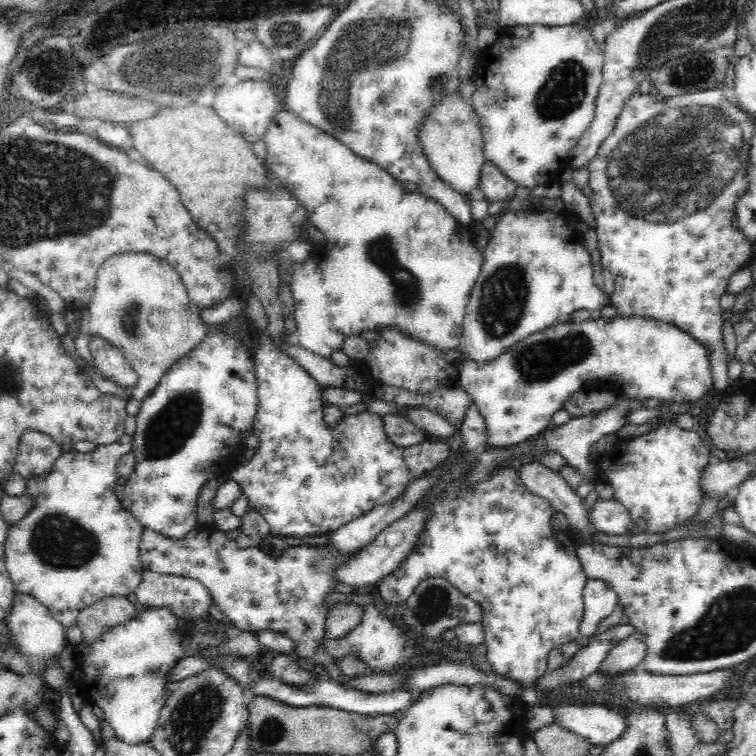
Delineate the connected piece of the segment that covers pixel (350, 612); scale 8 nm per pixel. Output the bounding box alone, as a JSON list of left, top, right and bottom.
[324,604,362,639]

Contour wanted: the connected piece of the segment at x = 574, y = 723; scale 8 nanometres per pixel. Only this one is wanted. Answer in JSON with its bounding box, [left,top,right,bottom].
[555,703,629,745]

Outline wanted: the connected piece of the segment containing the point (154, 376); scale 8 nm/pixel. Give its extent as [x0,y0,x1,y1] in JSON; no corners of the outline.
[76,252,210,400]

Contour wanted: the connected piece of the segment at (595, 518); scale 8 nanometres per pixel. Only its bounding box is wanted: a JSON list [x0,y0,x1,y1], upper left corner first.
[588,498,633,536]

